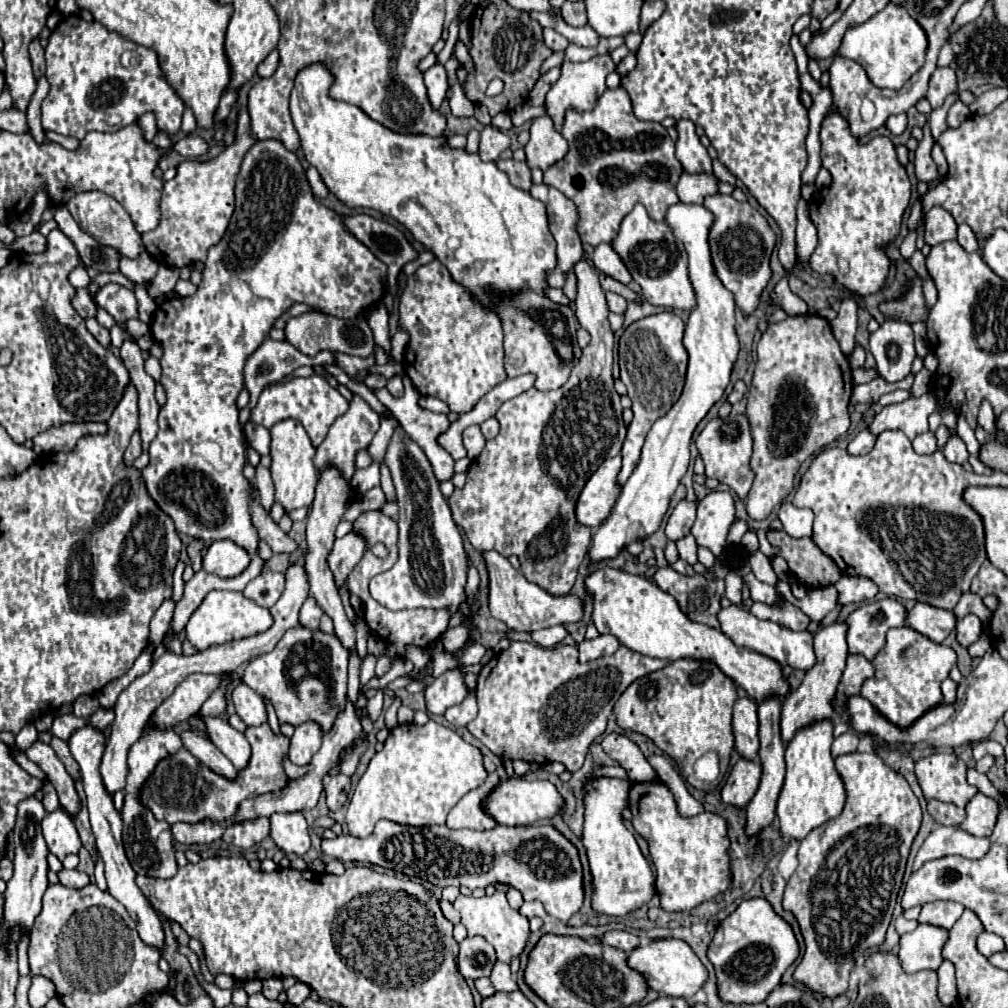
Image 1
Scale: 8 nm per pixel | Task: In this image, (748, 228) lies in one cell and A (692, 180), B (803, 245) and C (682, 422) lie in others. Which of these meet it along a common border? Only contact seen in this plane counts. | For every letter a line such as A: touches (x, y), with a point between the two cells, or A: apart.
A: touches (709, 195)
B: apart
C: touches (712, 259)

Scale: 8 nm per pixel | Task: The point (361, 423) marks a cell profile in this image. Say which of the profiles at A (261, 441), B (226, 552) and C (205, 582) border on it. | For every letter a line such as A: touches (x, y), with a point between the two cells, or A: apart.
A: apart
B: apart
C: apart

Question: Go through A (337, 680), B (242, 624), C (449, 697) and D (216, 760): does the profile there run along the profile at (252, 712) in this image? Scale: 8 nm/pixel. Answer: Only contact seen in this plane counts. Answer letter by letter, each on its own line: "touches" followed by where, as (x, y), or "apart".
A: touches (252, 688)
B: apart
C: apart
D: apart

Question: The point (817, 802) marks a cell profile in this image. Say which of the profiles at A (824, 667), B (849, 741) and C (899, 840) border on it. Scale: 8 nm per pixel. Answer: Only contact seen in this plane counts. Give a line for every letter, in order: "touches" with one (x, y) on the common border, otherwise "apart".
A: touches (806, 725)
B: touches (830, 749)
C: touches (843, 804)

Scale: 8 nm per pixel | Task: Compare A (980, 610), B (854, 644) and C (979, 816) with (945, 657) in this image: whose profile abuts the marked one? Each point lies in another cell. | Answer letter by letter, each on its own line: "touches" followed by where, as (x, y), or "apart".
A: apart
B: touches (886, 639)
C: apart

